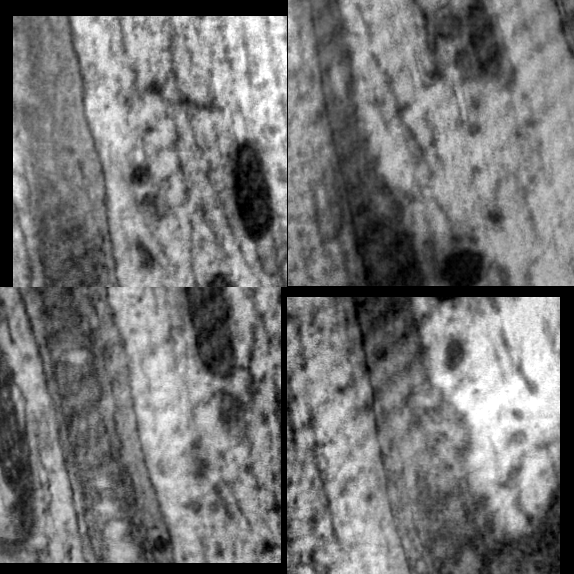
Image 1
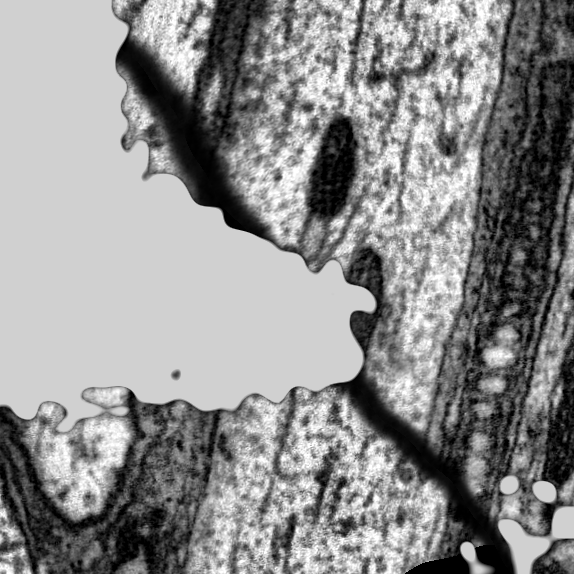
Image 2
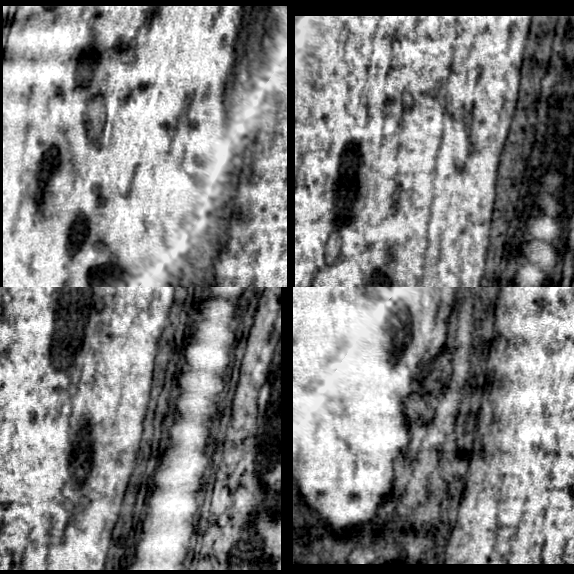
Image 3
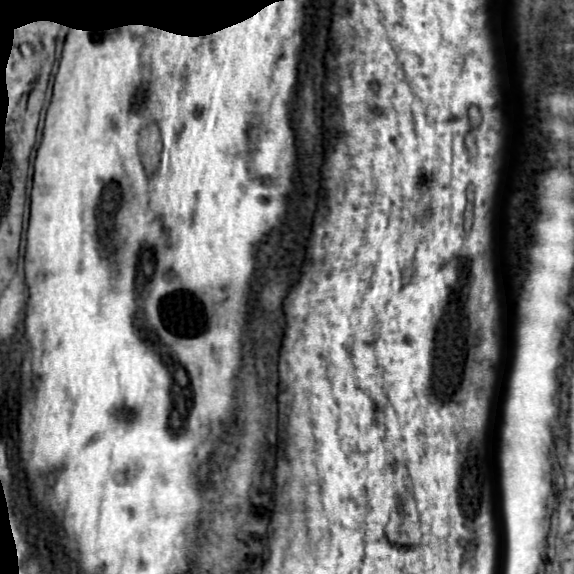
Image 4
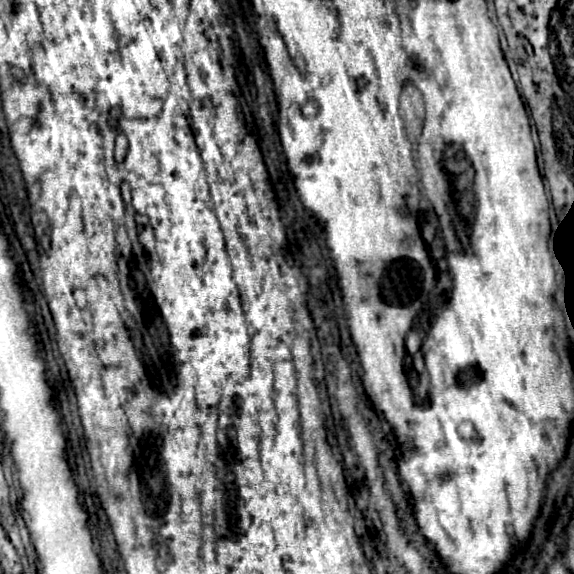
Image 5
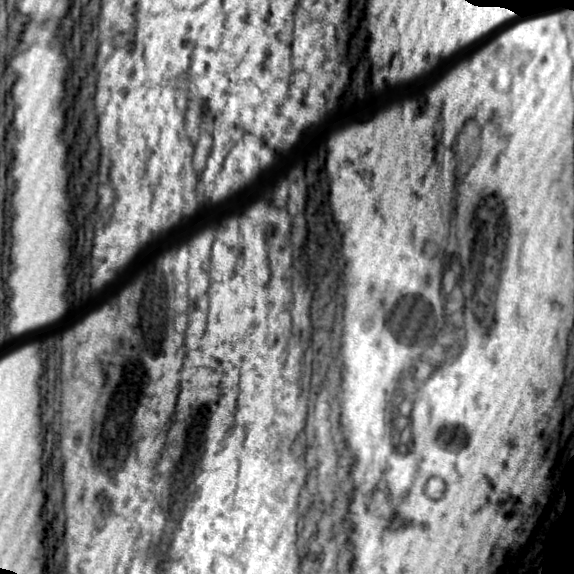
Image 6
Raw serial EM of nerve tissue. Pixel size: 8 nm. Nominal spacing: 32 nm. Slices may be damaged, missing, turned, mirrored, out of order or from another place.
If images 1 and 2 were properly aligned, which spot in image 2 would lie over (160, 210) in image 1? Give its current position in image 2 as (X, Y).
(429, 180)

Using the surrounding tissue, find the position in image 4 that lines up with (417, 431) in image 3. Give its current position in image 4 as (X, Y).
(206, 494)

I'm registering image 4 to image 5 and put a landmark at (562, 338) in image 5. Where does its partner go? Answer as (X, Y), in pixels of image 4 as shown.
(24, 389)

